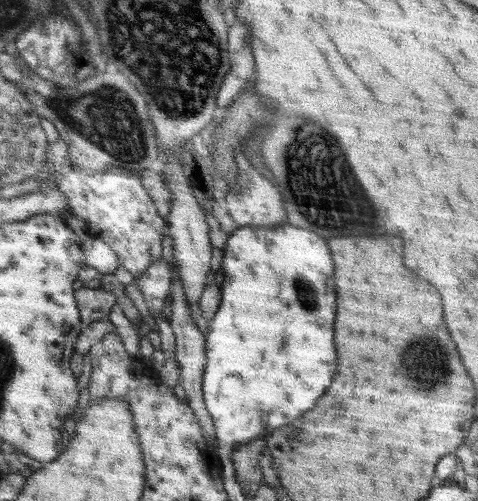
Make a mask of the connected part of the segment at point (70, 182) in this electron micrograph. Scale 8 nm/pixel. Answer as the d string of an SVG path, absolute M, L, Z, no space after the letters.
M75 168L57 181L56 187L66 197L66 210L85 220L87 235L91 239L101 239L115 252L119 267L132 273L134 279L143 275L149 265L162 257L162 239L167 231L167 223L156 207L151 195L139 179L139 173L121 168L106 169L99 175Z

